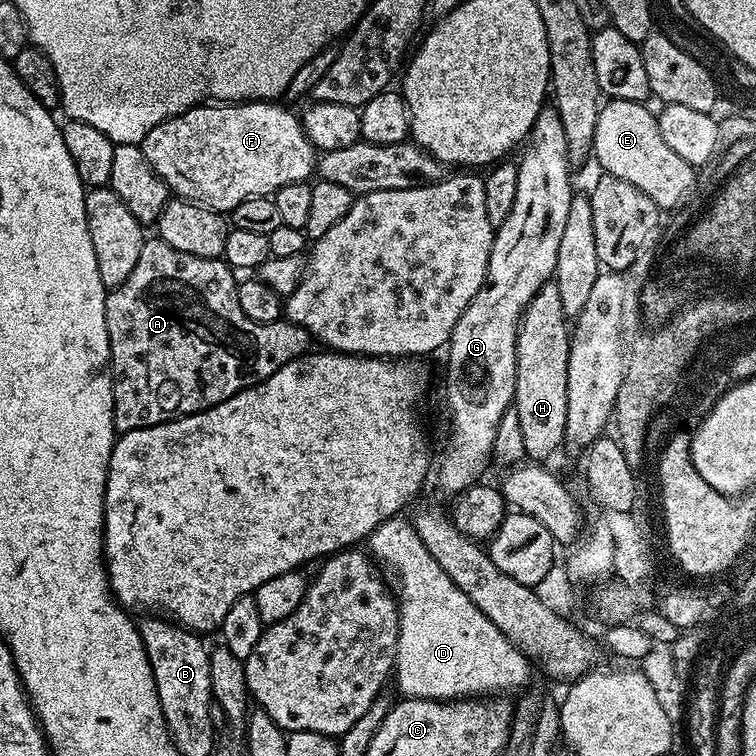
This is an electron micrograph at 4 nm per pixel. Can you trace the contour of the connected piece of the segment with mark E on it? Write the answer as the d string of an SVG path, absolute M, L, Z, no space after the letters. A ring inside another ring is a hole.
M608 100L598 114L598 126L594 126L594 142L592 150L594 160L601 164L603 171L614 178L622 178L622 182L630 182L630 186L638 186L646 195L656 203L657 208L667 210L676 208L688 196L688 191L698 184L698 172L691 164L682 162L670 146L662 139L659 129L657 113L648 109L644 102L630 102L629 100Z

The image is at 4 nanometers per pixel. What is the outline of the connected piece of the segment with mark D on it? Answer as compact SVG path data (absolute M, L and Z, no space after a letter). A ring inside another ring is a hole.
M399 515L382 522L368 535L366 548L372 559L379 562L390 577L400 609L394 684L396 680L401 697L409 700L488 698L493 694L512 694L508 692L527 682L529 657L515 648L506 634L502 634L502 630L498 630L498 626L494 626L494 622L490 622L490 618L486 618L486 614L482 614L482 610L478 610L478 606L474 606L474 602L470 602L470 598L462 594L458 586L454 586L446 570L434 562L430 550L426 550L422 538L418 538L411 519Z

